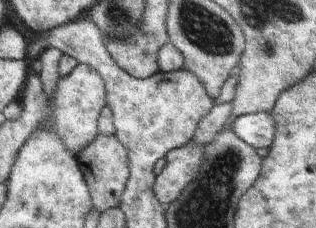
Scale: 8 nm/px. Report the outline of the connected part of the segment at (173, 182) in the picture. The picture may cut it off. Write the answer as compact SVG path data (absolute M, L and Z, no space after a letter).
M189 140L184 146L172 149L165 155L165 165L153 184L153 191L165 211L181 195L185 186L197 177L204 160L204 147Z

